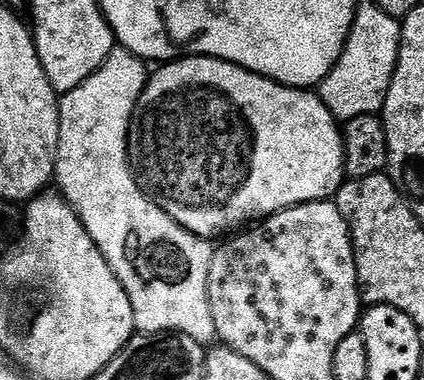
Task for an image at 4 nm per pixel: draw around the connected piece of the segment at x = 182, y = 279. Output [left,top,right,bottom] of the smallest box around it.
[56,46,215,345]

